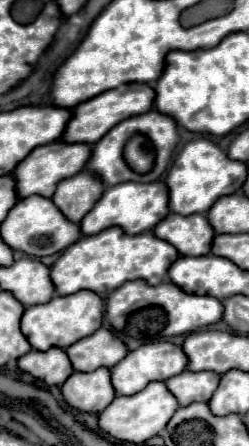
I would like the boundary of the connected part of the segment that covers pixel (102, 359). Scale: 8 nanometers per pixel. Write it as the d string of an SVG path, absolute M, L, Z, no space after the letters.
M99 328L95 334L69 346L65 352L75 372L93 372L101 366L113 368L119 360L125 358L127 348L111 330Z

